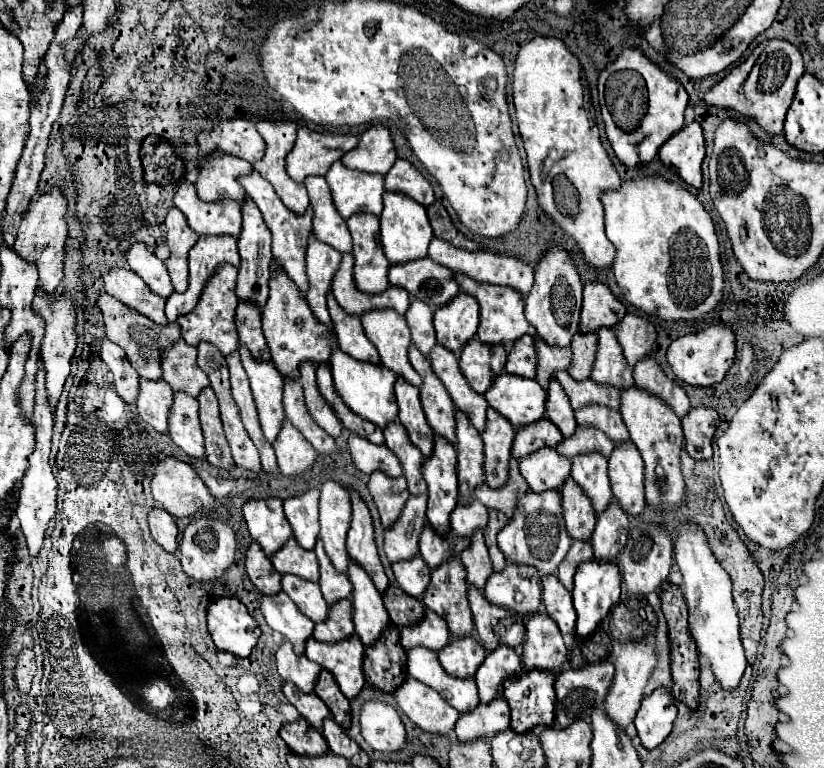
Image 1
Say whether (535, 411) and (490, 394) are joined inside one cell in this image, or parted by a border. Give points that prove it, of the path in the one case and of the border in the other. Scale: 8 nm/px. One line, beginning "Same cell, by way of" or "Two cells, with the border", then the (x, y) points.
Same cell, by way of (536, 404), (509, 404)

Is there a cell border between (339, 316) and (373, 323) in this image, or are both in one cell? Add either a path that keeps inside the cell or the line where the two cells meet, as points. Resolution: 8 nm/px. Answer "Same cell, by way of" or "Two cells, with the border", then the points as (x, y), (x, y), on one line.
Two cells, with the border (360, 317), (361, 325), (364, 327), (364, 332), (366, 333), (368, 340), (372, 342), (372, 344), (376, 347), (376, 350), (378, 350), (380, 363)

